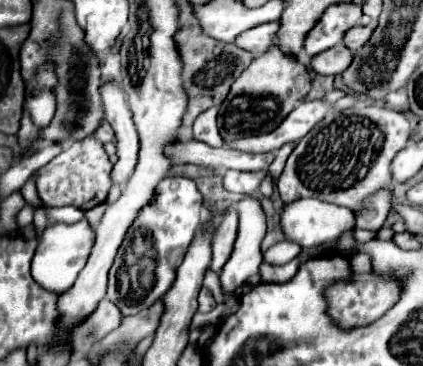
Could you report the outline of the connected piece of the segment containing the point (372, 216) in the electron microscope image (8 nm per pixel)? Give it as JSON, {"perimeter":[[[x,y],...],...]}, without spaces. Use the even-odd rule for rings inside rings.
{"perimeter":[[[380,191],[380,193],[376,193],[376,197],[366,201],[364,209],[356,213],[356,227],[368,229],[368,231],[378,231],[388,217],[388,211],[390,211],[388,201],[390,201],[388,191]]]}

